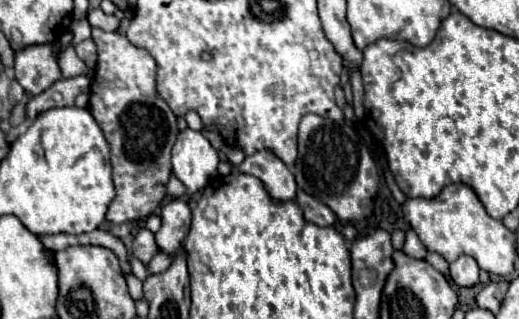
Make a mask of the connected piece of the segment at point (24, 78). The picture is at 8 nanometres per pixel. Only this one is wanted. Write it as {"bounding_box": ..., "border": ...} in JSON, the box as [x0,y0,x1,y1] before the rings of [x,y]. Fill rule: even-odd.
{"bounding_box":[16,31,72,95],"border":[[[66,31],[52,45],[32,45],[16,53],[16,81],[26,93],[38,95],[62,77],[58,57],[72,43],[72,33]]]}

